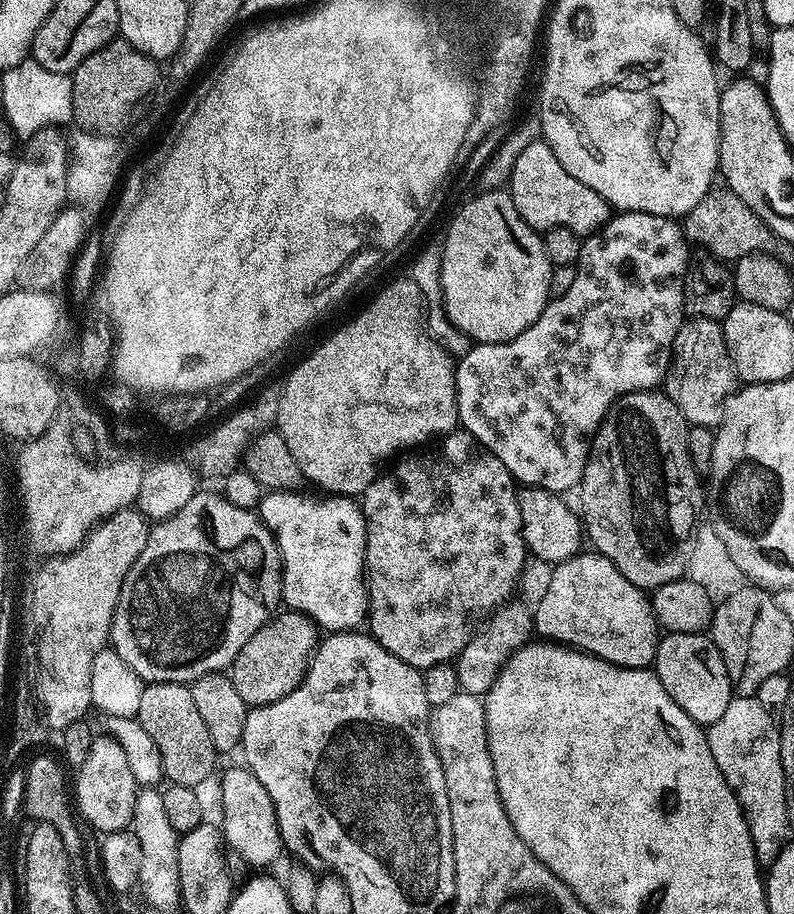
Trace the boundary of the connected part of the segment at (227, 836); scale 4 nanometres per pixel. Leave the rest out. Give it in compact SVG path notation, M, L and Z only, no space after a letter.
M239 767L228 768L220 776L220 812L224 815L222 836L232 850L242 854L249 866L264 870L267 864L279 858L282 851L278 818L274 802L270 802L270 794L266 794L266 786L254 778L248 767Z

